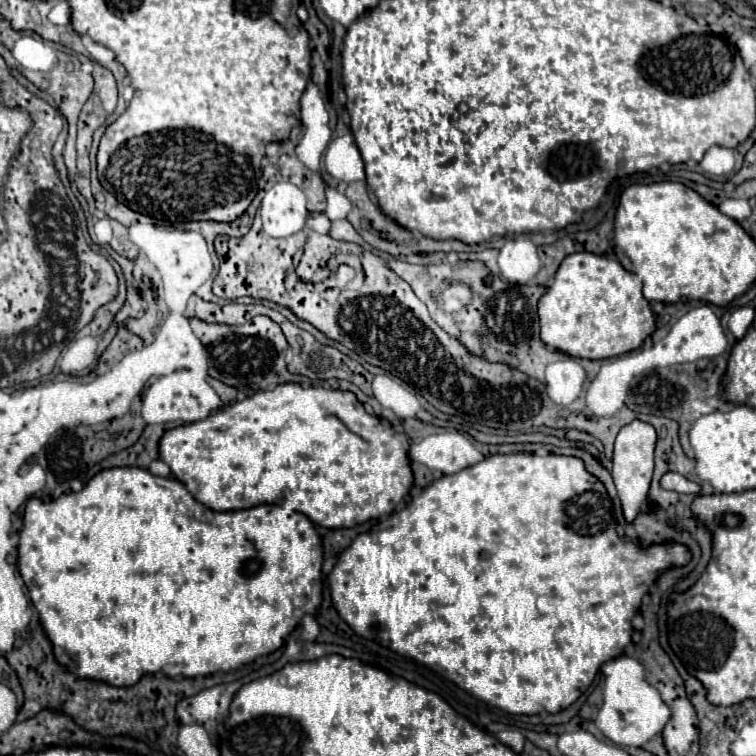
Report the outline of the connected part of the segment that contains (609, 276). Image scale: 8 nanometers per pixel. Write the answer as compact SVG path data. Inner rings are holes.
M590 252L562 260L552 286L538 302L540 338L568 356L604 360L640 348L656 330L656 316L642 294L642 282L620 262Z

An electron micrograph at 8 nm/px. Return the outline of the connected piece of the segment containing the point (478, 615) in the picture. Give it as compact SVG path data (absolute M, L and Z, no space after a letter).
M498 454L488 456L468 470L460 470L450 476L442 476L430 484L420 496L412 498L412 504L378 522L370 532L360 534L350 548L346 548L334 570L328 574L332 602L342 620L362 638L376 640L384 648L394 650L400 656L412 658L430 666L444 678L452 680L474 698L496 706L510 714L540 714L562 712L574 704L592 684L600 666L612 658L624 654L624 648L632 644L634 628L630 620L636 616L644 594L654 582L672 568L682 568L692 560L692 552L678 542L662 542L642 546L634 540L624 540L614 530L612 502L602 488L600 480L588 474L584 462L574 456L536 456L536 454Z

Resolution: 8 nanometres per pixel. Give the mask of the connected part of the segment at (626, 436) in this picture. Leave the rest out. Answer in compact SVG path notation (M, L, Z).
M632 420L630 424L622 426L622 430L616 436L614 454L612 454L612 464L614 464L612 478L618 488L618 496L622 500L624 518L628 522L632 522L640 514L640 510L648 500L648 488L654 470L654 446L656 446L656 430L642 420Z

